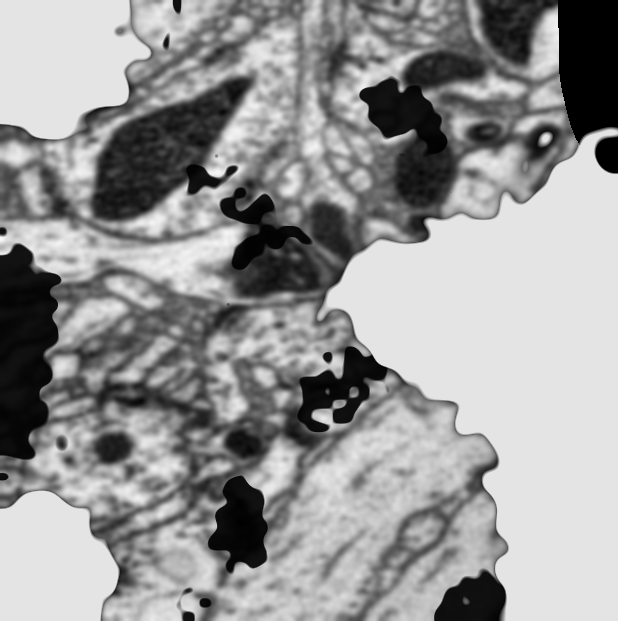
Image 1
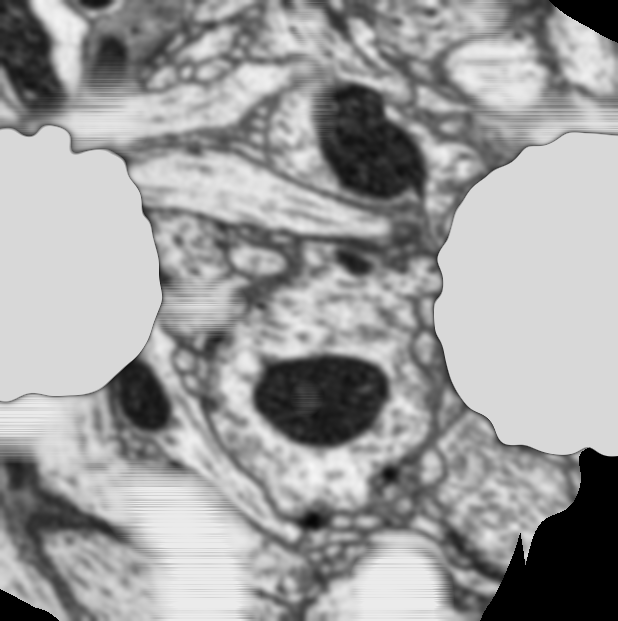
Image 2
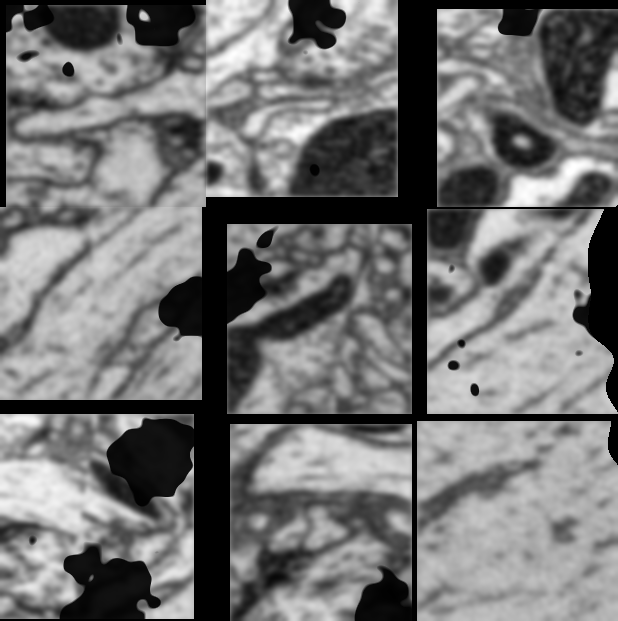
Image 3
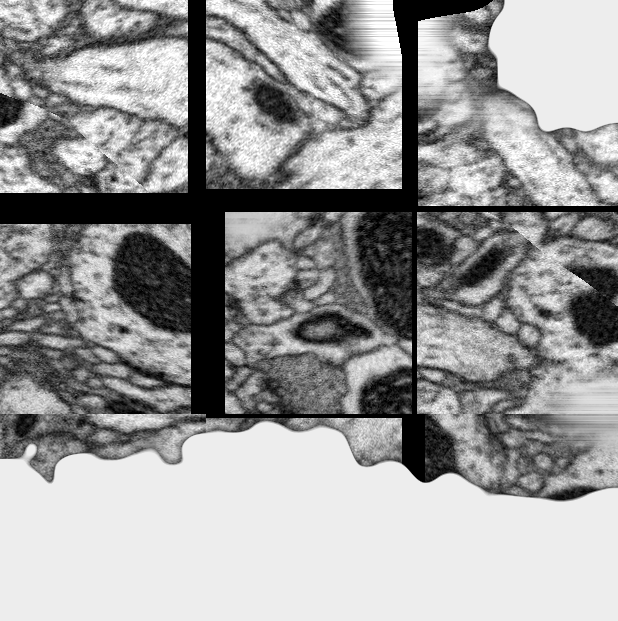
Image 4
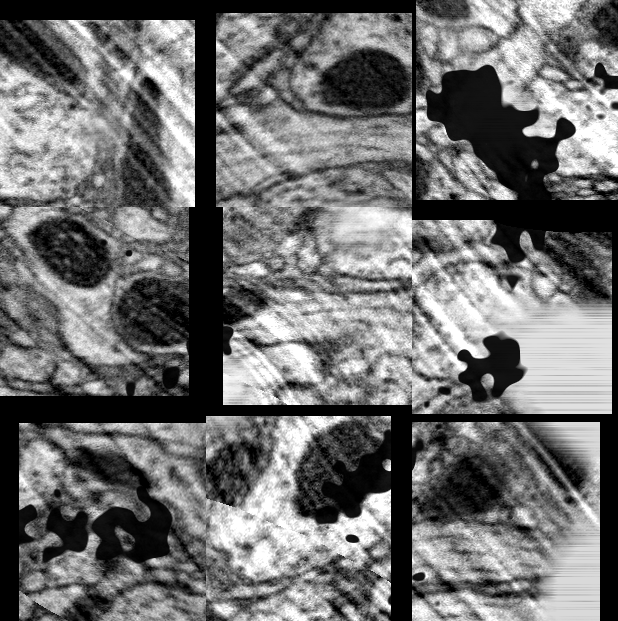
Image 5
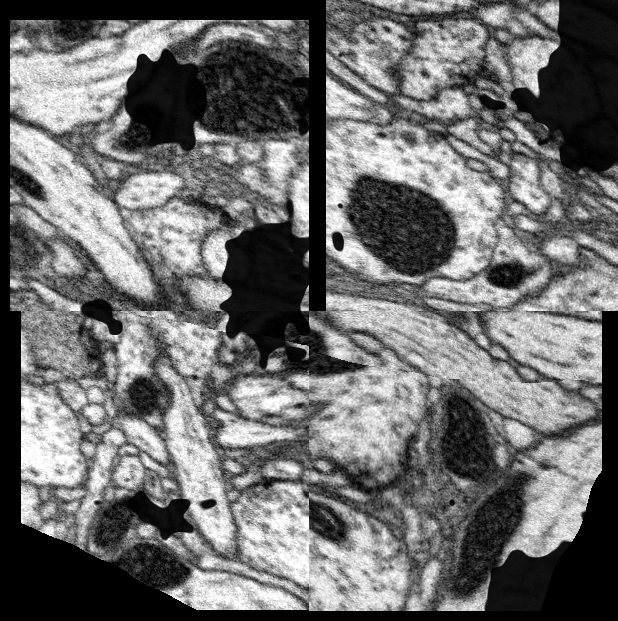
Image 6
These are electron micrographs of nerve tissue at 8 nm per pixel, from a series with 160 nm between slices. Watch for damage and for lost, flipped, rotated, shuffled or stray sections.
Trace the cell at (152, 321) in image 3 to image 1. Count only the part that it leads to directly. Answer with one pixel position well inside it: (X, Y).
(422, 528)

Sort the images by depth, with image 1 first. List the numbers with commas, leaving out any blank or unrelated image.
1, 3, 2, 4, 6, 5

